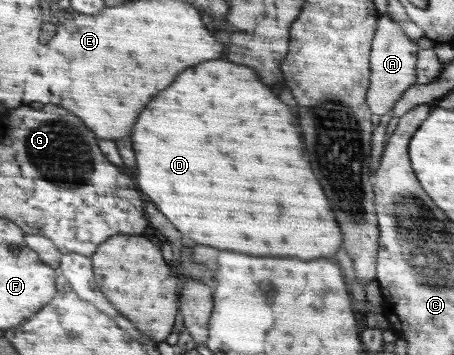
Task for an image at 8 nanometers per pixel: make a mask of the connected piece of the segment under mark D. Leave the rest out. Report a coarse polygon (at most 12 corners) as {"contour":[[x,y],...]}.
{"contour":[[207,61],[133,133],[137,181],[197,243],[331,257],[307,133]]}

